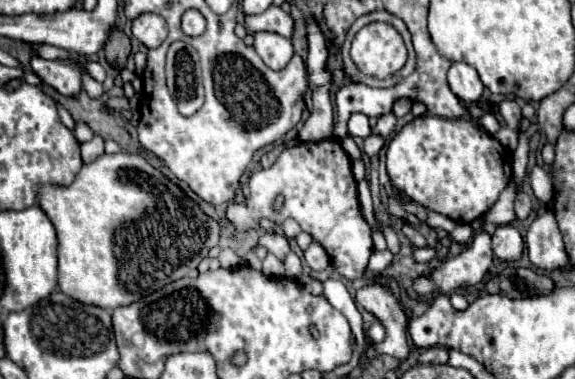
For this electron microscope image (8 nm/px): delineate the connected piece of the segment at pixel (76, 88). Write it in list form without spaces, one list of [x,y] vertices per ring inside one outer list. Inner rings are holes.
[[[73,54],[71,60],[45,60],[39,56],[31,58],[33,72],[51,88],[63,96],[79,96],[83,90],[83,72],[97,80],[105,80],[105,68],[99,62],[93,62],[81,54]],[[83,66],[83,68],[81,68]]]

